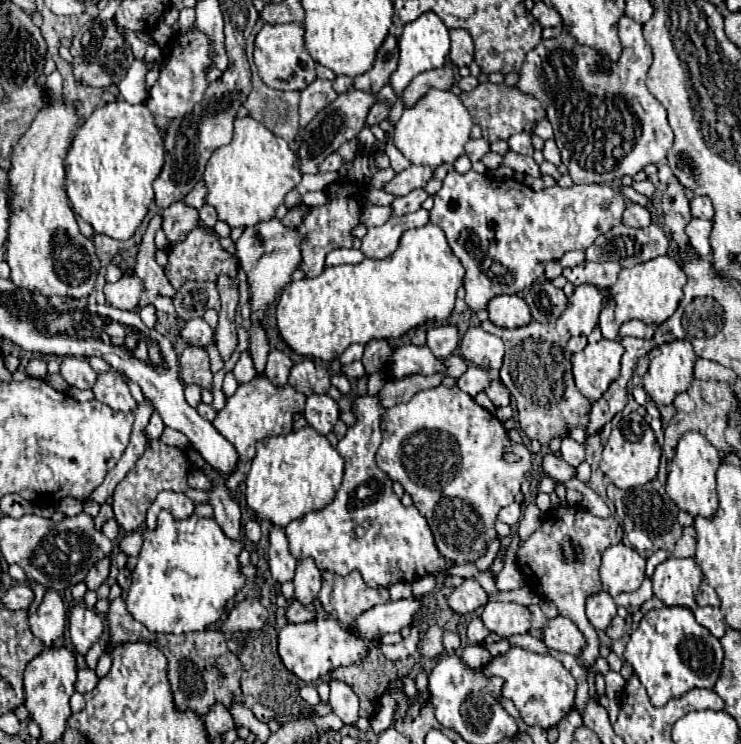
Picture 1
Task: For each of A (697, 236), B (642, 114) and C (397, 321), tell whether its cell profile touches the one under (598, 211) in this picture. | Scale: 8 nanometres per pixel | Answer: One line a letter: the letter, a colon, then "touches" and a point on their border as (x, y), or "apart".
A: apart
B: touches (595, 183)
C: touches (451, 250)

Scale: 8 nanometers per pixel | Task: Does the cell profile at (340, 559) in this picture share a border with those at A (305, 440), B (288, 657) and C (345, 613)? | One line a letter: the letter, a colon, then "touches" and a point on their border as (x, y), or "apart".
A: touches (333, 496)
B: apart
C: touches (361, 577)

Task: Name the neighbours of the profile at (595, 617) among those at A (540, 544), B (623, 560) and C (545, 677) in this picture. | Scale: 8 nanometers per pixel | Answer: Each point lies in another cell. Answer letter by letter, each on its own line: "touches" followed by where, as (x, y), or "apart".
A: touches (585, 611)
B: touches (607, 593)
C: apart

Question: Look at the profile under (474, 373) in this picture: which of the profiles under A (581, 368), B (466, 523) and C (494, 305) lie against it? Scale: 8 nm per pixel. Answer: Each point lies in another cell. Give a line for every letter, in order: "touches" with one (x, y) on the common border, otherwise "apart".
A: apart
B: touches (465, 392)
C: apart

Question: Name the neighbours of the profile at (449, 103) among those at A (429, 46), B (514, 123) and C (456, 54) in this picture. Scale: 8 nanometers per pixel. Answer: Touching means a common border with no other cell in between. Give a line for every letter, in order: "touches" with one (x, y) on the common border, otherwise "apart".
A: touches (400, 116)
B: touches (466, 108)
C: apart

